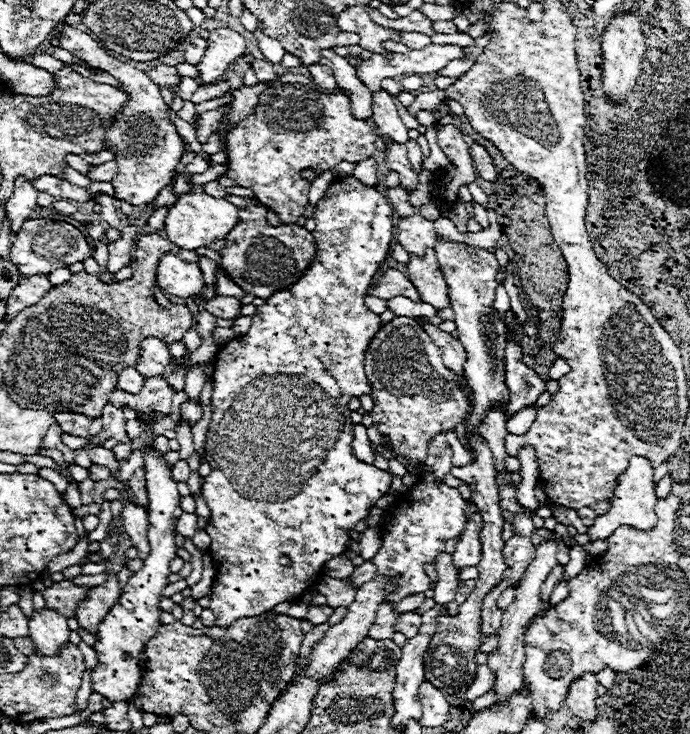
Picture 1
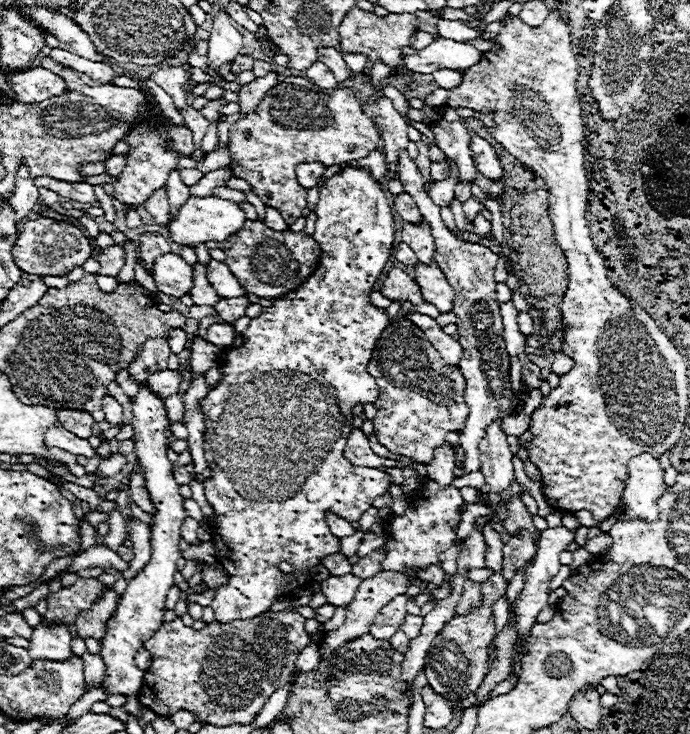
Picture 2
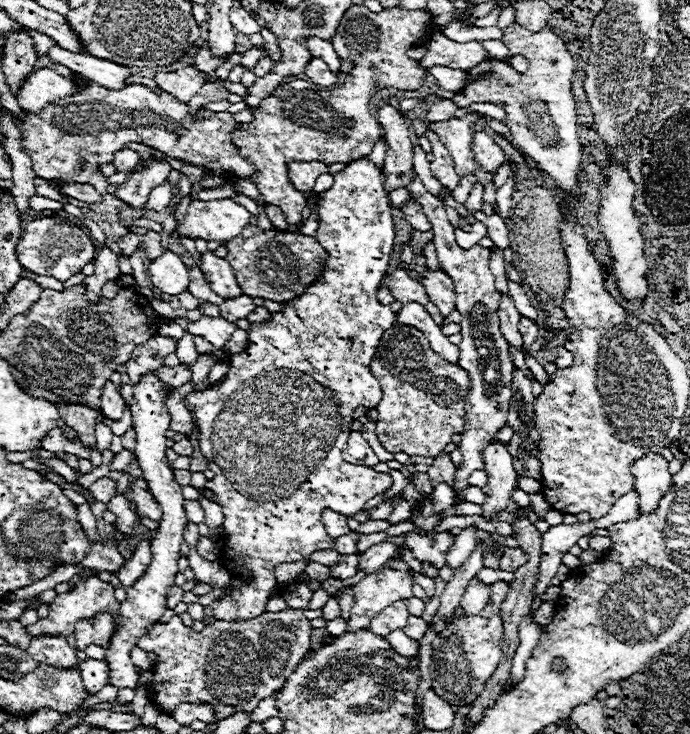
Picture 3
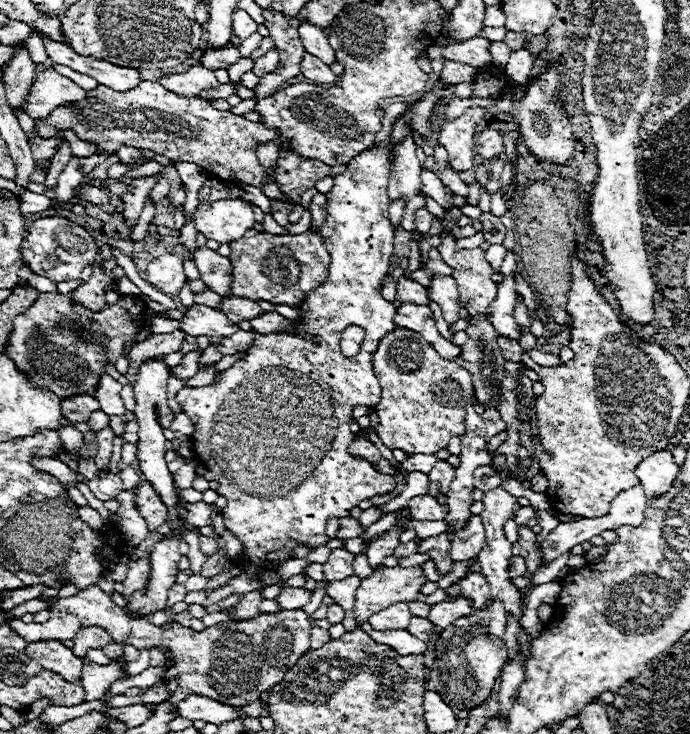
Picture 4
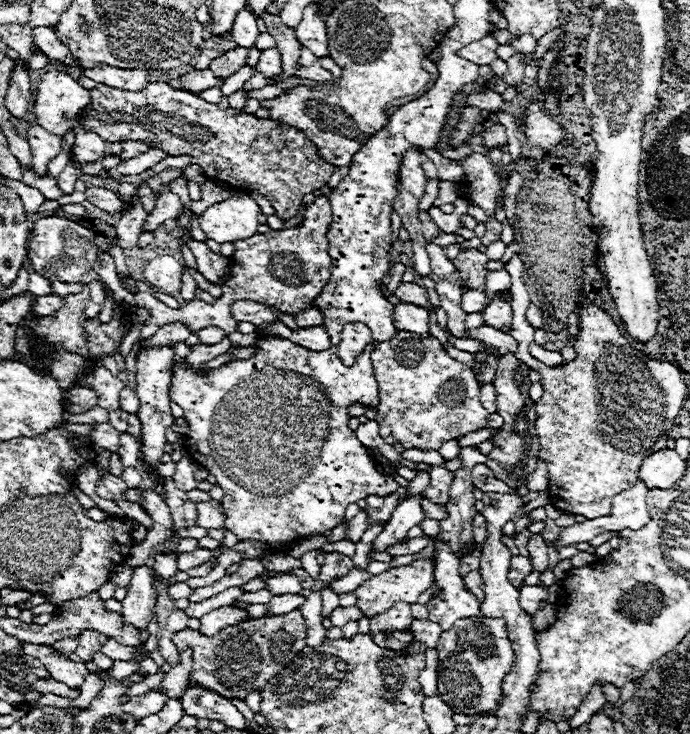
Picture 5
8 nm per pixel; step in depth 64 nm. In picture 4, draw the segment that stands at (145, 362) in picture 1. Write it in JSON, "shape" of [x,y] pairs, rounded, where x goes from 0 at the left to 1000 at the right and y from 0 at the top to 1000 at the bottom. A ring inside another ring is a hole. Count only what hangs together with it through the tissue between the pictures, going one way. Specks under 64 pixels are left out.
{"shape":[[[258,450],[249,455],[220,455],[209,466],[194,469],[186,482],[186,507],[183,508],[188,523],[194,523],[200,501],[212,490],[229,490],[229,488],[238,488],[238,485],[255,480],[264,469],[264,460],[267,460],[267,452]]]}

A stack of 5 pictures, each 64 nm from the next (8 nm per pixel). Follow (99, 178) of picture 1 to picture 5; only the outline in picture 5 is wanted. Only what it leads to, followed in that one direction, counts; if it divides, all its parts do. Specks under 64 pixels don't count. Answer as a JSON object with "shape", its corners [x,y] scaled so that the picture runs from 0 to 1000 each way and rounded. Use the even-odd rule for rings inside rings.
{"shape":[[[180,193],[177,196],[177,207],[174,207],[174,215],[177,218],[186,218],[186,215],[197,215],[209,207],[214,207],[217,202],[209,196],[209,193]]]}

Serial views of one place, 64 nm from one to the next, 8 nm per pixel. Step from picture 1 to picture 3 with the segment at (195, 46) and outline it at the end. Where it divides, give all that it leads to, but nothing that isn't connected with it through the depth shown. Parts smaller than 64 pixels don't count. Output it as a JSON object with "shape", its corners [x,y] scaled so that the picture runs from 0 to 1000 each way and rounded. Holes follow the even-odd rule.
{"shape":[[[293,60],[290,65],[287,65],[287,71],[281,74],[281,90],[287,93],[287,95],[293,95],[293,98],[310,98],[313,93],[316,93],[316,82],[313,79],[307,79],[304,76],[304,68],[301,68],[301,63],[299,60]]]}

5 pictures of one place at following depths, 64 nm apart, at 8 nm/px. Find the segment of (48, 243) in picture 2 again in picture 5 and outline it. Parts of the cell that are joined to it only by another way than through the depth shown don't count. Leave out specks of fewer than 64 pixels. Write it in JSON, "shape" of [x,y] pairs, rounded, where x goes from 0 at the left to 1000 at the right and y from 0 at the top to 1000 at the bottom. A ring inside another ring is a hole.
{"shape":[[[67,294],[49,302],[43,324],[38,330],[43,360],[49,371],[70,381],[99,381],[113,384],[122,371],[133,368],[142,354],[142,335],[136,332],[136,316],[87,294]],[[55,349],[55,351],[49,351]]]}

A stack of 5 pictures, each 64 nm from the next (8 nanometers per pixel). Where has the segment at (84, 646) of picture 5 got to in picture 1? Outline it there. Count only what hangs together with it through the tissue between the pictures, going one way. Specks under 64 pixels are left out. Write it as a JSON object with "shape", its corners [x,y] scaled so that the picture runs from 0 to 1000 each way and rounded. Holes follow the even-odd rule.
{"shape":[[[157,782],[157,790],[128,807],[128,815],[119,817],[110,828],[113,850],[139,864],[142,850],[154,839],[154,834],[171,820],[174,815],[174,796],[168,782]]]}

